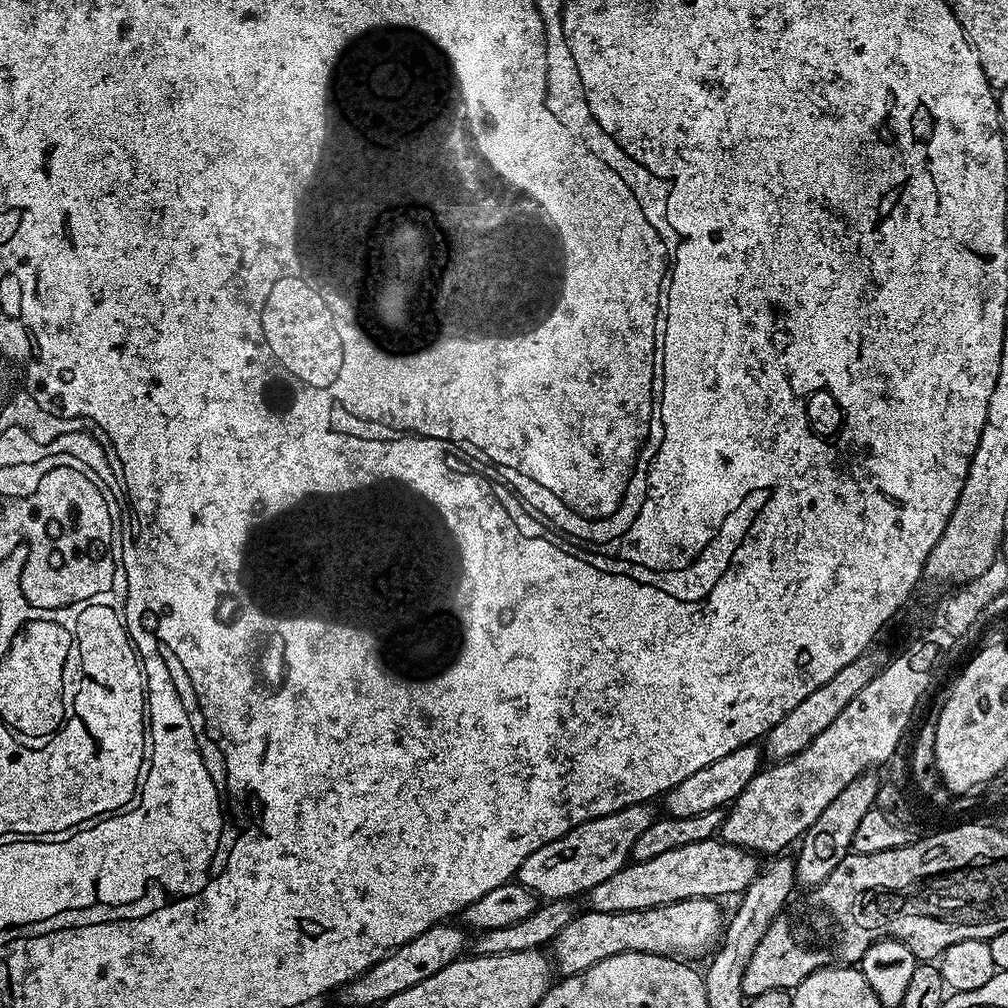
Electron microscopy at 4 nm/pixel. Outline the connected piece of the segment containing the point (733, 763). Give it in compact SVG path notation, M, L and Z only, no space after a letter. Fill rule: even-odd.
M759 743L747 744L730 754L726 758L718 758L718 762L710 762L710 766L702 766L702 770L690 774L690 778L682 778L678 786L664 793L663 811L674 818L691 818L693 814L706 814L706 810L724 810L733 800L746 790L746 786L761 771L762 748Z

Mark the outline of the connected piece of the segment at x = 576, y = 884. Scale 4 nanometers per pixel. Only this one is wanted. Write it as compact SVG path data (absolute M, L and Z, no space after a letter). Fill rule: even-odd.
M651 803L631 804L617 812L606 814L602 818L594 818L590 822L579 824L578 827L572 828L566 835L558 837L554 842L544 844L538 850L534 850L534 854L530 854L526 862L522 862L522 866L515 874L515 879L545 901L583 897L591 888L598 886L598 882L606 882L610 874L618 874L618 870L629 863L635 839L638 838L638 834L642 834L642 830L646 830L646 826L650 826L653 822L652 807Z

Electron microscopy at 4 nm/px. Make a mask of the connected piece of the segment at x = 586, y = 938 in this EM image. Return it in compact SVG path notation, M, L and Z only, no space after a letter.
M683 900L637 912L584 910L552 939L550 959L561 977L573 976L614 954L653 952L673 958L707 957L719 945L726 927L716 900Z

